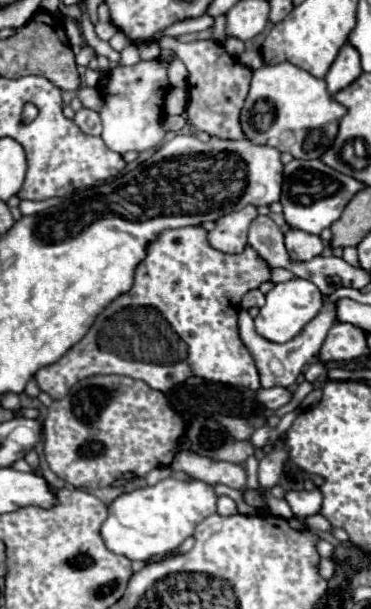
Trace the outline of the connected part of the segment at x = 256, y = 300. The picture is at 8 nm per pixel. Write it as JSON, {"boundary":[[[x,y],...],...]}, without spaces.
{"boundary":[[[251,290],[251,292],[247,292],[245,296],[243,296],[243,300],[241,300],[241,308],[253,308],[253,306],[257,306],[257,308],[261,308],[265,304],[265,296],[259,292],[259,290]]]}

